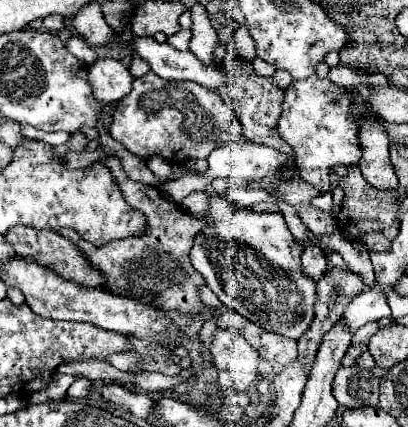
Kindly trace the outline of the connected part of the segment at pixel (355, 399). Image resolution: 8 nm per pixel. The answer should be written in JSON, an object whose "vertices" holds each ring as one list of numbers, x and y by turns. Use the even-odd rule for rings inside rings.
{"vertices":[[358,364,350,368,340,368,334,378,334,396,342,408,362,408,378,406,378,386,380,380,372,370]]}

